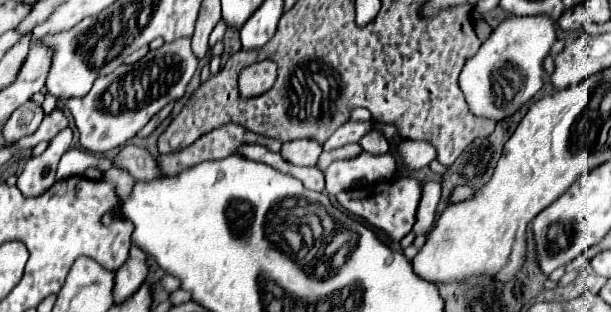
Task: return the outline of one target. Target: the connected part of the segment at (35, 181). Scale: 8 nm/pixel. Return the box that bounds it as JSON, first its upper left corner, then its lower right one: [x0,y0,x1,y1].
[17,128,73,198]

